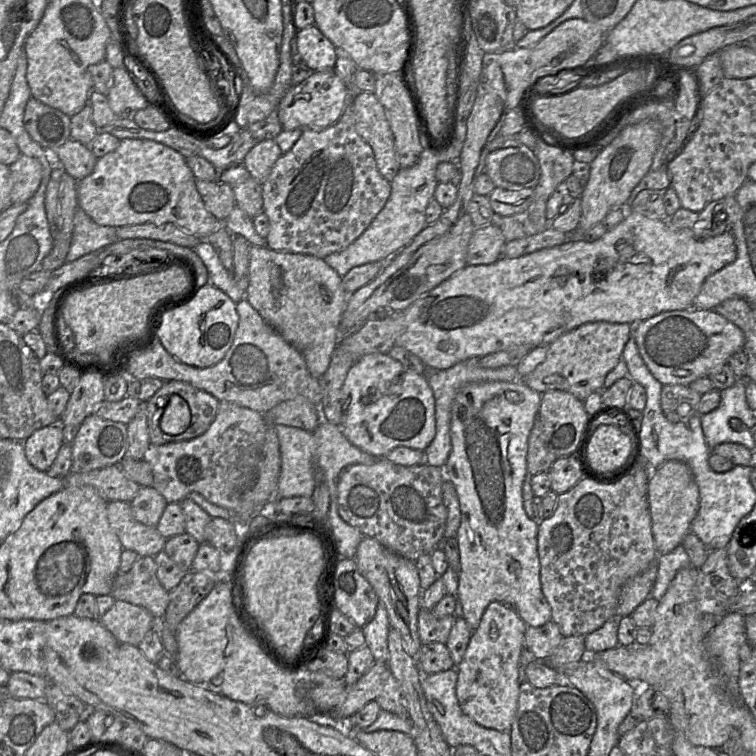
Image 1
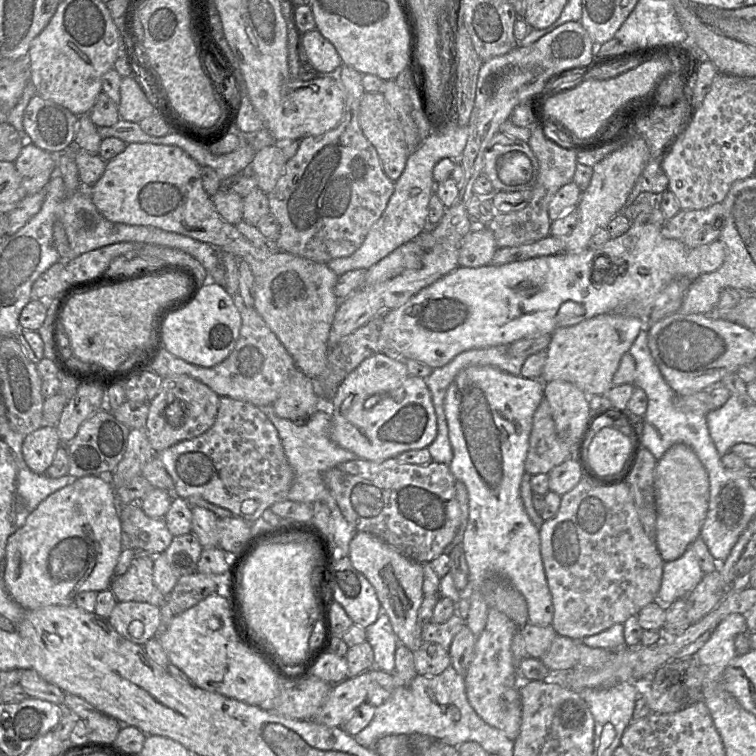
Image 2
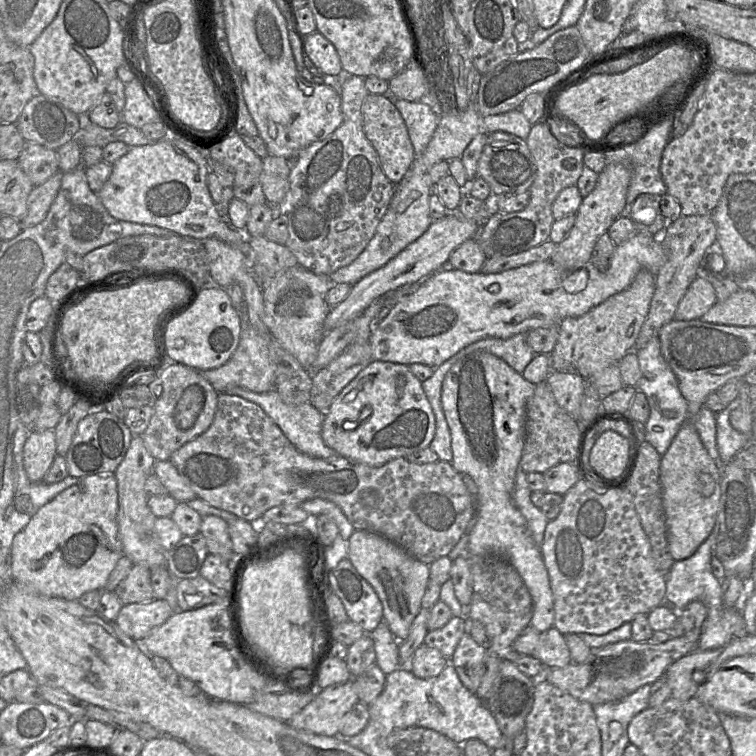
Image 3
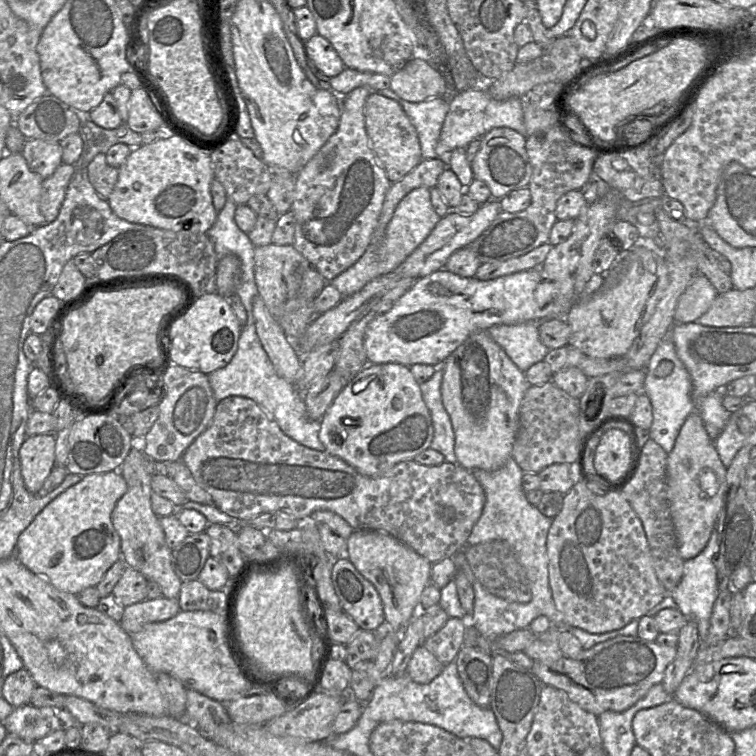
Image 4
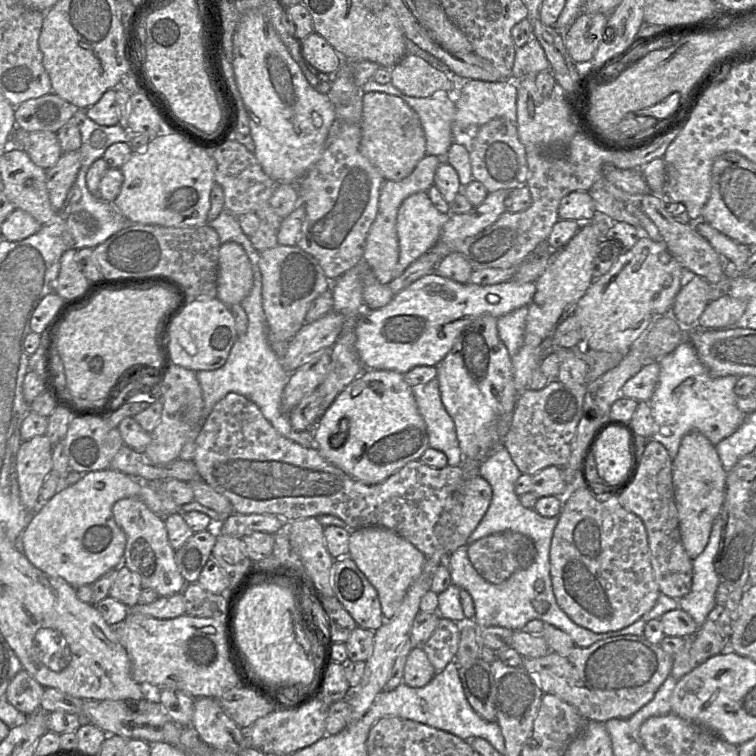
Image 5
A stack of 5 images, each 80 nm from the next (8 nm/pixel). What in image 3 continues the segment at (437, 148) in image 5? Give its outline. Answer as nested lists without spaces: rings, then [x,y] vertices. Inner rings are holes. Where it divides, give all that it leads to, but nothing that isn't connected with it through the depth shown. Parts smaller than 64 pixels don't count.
[[[391,93],[389,96],[406,124],[415,155],[421,155],[437,128],[438,110],[428,101],[406,101]]]

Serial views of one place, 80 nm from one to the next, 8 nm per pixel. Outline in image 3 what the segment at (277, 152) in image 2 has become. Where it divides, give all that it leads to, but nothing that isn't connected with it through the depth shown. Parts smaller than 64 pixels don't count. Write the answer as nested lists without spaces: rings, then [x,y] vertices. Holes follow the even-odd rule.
[[[268,154],[262,159],[260,184],[266,200],[271,205],[278,205],[289,190],[291,165],[284,157]]]

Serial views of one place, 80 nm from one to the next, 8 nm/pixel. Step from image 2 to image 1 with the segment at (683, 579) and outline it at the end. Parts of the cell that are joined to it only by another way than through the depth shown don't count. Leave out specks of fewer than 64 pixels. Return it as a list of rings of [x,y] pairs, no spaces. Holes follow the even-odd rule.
[[[679,545],[667,554],[658,555],[656,566],[657,577],[650,597],[660,601],[677,572],[682,568],[691,566],[691,562],[683,546]]]

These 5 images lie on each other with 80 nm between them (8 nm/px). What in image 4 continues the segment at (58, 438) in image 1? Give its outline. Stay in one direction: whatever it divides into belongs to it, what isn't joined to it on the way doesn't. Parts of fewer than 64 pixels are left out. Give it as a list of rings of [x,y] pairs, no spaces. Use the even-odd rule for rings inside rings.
[[[55,435],[26,436],[19,449],[19,461],[25,488],[36,494],[55,465]]]

